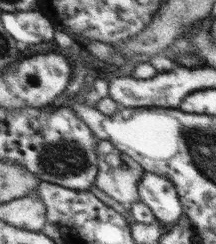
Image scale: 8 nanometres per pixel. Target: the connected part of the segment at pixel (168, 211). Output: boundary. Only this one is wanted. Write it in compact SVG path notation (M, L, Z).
M143 173L138 185L140 201L154 213L157 221L171 227L180 221L184 209L175 185L156 173Z

